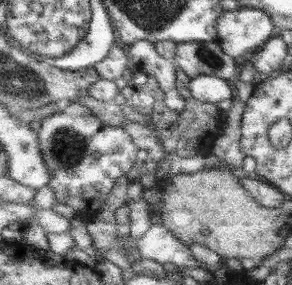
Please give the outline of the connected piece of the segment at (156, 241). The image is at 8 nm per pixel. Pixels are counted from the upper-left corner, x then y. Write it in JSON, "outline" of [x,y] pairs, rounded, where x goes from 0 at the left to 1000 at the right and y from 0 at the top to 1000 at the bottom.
{"outline":[[[545,782],[510,804],[476,839],[473,902],[493,902],[551,930],[589,923],[610,940],[654,937],[695,944],[678,916],[668,916],[651,863],[640,863],[572,793]]]}

